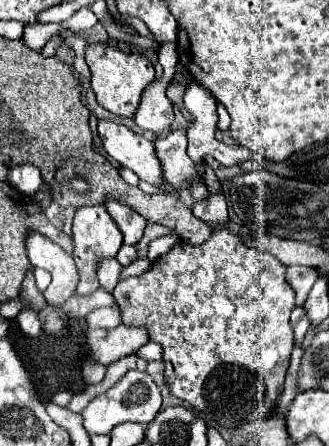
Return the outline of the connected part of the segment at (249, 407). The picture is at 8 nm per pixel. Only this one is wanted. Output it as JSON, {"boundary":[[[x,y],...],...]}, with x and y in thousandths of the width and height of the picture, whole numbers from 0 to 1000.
{"boundary":[[[638,430],[626,448],[584,457],[584,475],[638,502],[638,534],[614,552],[541,543],[444,614],[359,632],[340,659],[365,686],[371,722],[444,735],[450,758],[492,776],[498,852],[523,888],[571,901],[650,960],[729,960],[754,946],[802,942],[857,879],[894,780],[881,735],[894,650],[869,632],[875,601],[851,583],[802,561],[748,552],[723,525],[693,516],[687,444],[675,430]]]}

